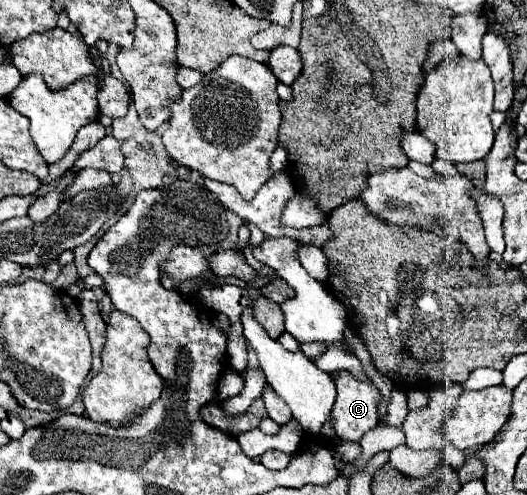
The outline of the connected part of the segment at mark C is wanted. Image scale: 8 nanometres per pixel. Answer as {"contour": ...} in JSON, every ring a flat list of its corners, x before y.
{"contour":[[349,371,335,375,337,399,331,411,337,437,359,443,361,437,379,423,377,387,357,381]]}

